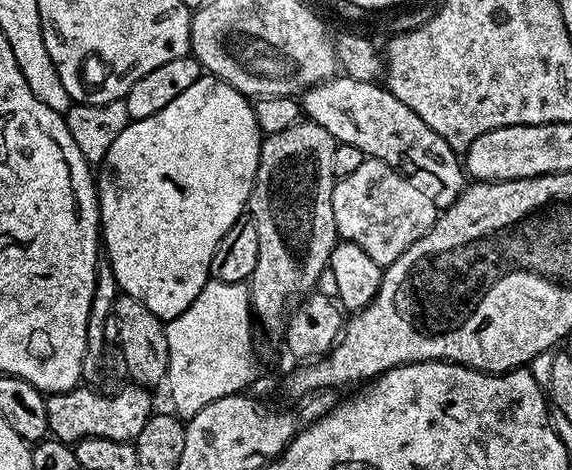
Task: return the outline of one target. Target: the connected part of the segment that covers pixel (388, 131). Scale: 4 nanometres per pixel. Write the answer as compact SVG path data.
M346 74L336 75L334 78L324 80L321 84L315 84L308 88L301 100L301 108L307 112L312 121L320 124L329 134L341 144L357 146L357 150L363 152L364 157L385 162L389 167L396 168L412 186L421 190L425 198L435 203L436 209L448 208L457 199L465 187L465 168L461 163L461 156L452 148L441 134L437 134L428 124L421 122L405 102L401 102L386 86L379 82L358 80Z

